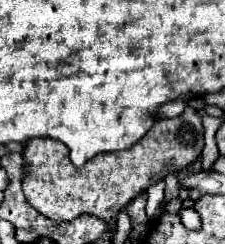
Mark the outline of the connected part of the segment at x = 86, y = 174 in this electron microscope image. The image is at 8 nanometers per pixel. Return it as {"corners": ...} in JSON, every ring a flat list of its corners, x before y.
{"corners":[[186,107,186,111,174,119,158,119,154,127,130,149,122,153,102,153,90,159,84,167,74,167,69,159,68,147,62,141,56,139,32,139,26,145,24,159,28,163,28,175,24,179,24,195,28,203,42,213,44,217,52,221,72,221,80,215,94,215,98,219,104,219,106,223,114,223,112,219,118,217,118,211,122,211,132,199,136,199,140,193,144,193,152,183,162,181,168,173,176,173,186,169,190,163,194,163,204,149,204,127,202,117,196,113,196,109]]}

